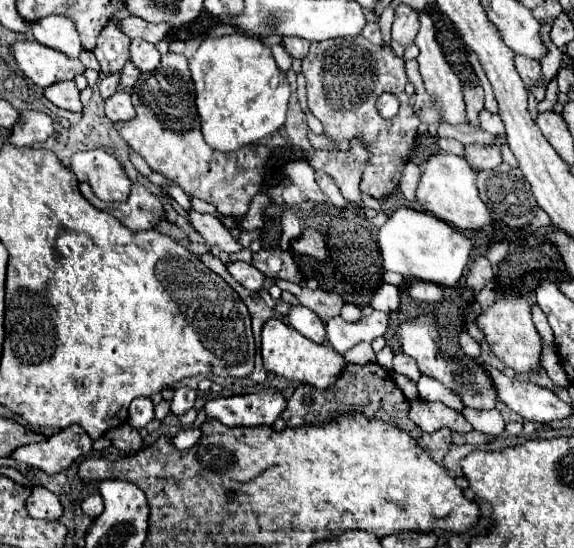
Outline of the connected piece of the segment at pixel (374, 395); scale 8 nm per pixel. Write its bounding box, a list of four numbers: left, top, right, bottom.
[272,364,451,464]

